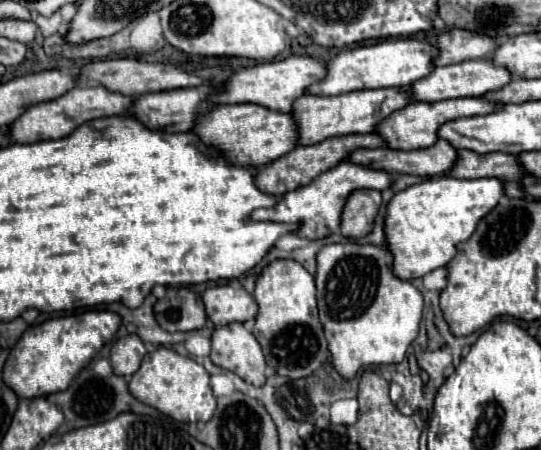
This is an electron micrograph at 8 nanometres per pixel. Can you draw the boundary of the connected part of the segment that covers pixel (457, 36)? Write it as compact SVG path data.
M454 28L438 36L438 48L440 48L440 56L434 60L434 64L446 66L446 64L458 64L476 58L490 58L498 48L498 42L496 38L486 34Z

